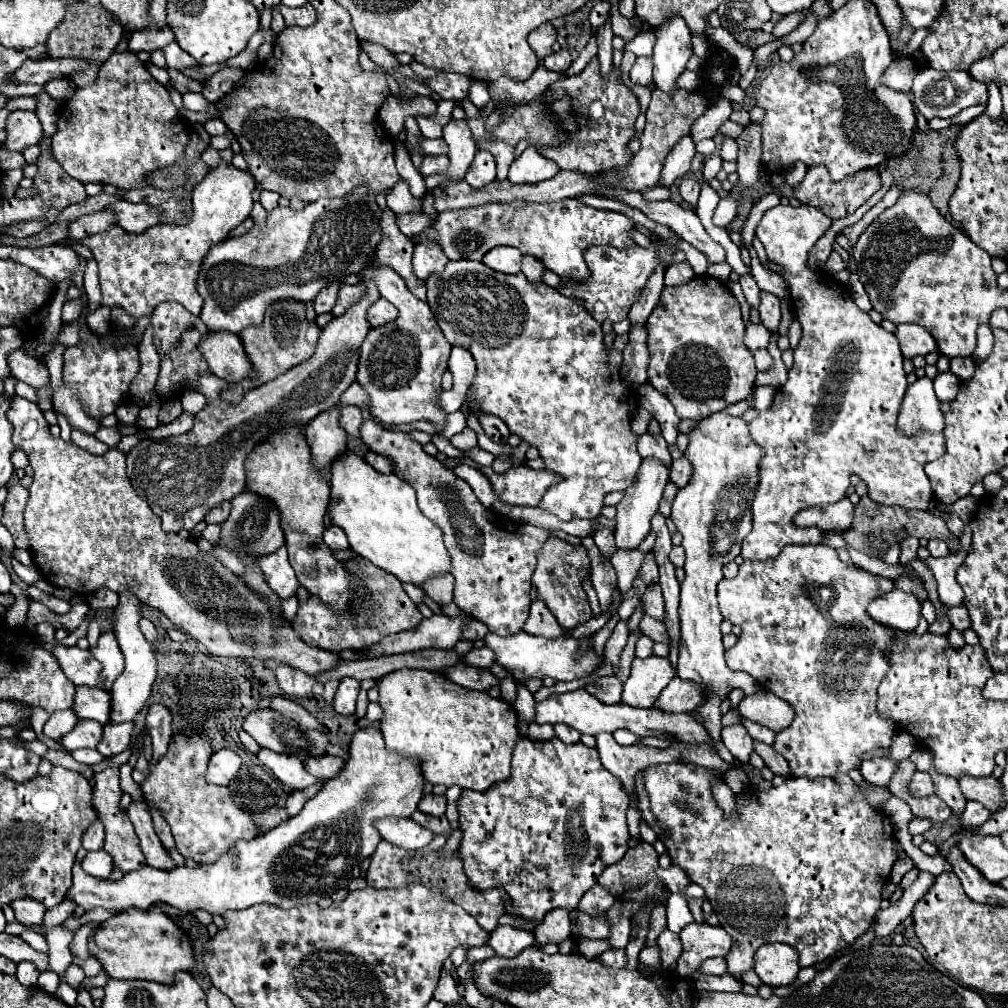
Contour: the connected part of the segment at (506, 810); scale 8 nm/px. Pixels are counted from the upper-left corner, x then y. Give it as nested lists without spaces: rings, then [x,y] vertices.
[[[518,737],[512,751],[510,777],[482,793],[462,791],[458,801],[460,829],[464,831],[458,853],[470,885],[474,885],[474,889],[502,887],[510,895],[510,915],[526,919],[542,921],[542,917],[556,907],[576,909],[580,897],[596,883],[602,869],[626,855],[630,839],[626,825],[628,805],[630,799],[626,791],[612,773],[602,769],[596,749],[582,743],[566,745],[558,737],[548,741]]]

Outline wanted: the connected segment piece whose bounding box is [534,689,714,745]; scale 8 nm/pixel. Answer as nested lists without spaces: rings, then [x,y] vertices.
[[[576,689],[572,693],[556,693],[544,701],[536,703],[536,713],[534,713],[534,723],[564,723],[572,729],[578,729],[580,733],[586,735],[596,735],[600,731],[608,731],[614,733],[616,729],[630,729],[632,733],[640,735],[640,737],[648,737],[648,735],[662,735],[662,733],[672,733],[678,741],[684,743],[712,743],[708,731],[696,723],[688,713],[662,713],[660,709],[652,707],[652,709],[632,709],[624,703],[618,705],[600,705],[600,701],[590,695],[586,689]]]

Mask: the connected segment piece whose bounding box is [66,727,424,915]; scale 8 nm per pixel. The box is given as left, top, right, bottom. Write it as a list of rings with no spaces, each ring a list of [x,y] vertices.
[[[366,727],[354,733],[350,743],[350,759],[342,773],[334,779],[328,779],[296,817],[290,817],[272,831],[258,835],[250,841],[236,841],[236,845],[232,845],[226,855],[222,855],[210,865],[180,869],[176,867],[172,871],[160,871],[150,865],[144,865],[142,869],[130,871],[120,881],[112,883],[112,889],[104,889],[104,881],[86,875],[80,867],[80,861],[76,861],[74,885],[68,889],[66,897],[74,899],[86,911],[94,907],[116,911],[130,907],[148,909],[154,903],[168,903],[172,907],[178,907],[180,911],[206,909],[212,915],[224,915],[228,909],[246,909],[256,903],[274,903],[282,909],[290,909],[304,903],[318,903],[320,897],[330,897],[334,891],[346,889],[348,883],[360,875],[360,863],[368,855],[372,855],[376,851],[376,845],[382,841],[378,837],[378,829],[374,829],[374,821],[380,821],[382,817],[410,817],[416,811],[418,801],[422,799],[422,787],[424,779],[416,761],[388,751],[384,747],[380,729]]]

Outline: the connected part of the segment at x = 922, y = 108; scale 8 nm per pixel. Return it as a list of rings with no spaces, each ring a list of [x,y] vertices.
[[[924,67],[924,69],[918,71],[918,75],[914,77],[912,93],[914,93],[914,107],[928,121],[934,119],[934,117],[954,117],[966,107],[988,101],[986,85],[980,83],[980,81],[974,81],[974,77],[970,77],[970,73],[966,73],[966,71],[944,73],[944,71],[936,71],[932,67]]]

